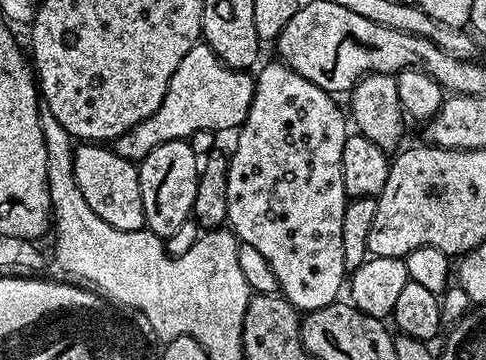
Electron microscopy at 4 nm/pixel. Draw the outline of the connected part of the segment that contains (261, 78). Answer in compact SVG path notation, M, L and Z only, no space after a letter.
M273 59L268 66L254 77L256 90L254 91L254 99L252 100L253 110L259 109L296 109L296 121L290 114L284 113L281 117L256 117L255 112L246 115L244 124L240 126L236 137L236 150L231 151L230 160L228 162L228 182L226 183L226 200L229 207L227 224L233 233L243 244L256 248L266 263L270 263L270 269L274 271L276 283L279 292L295 307L298 311L311 311L321 309L327 305L337 304L336 297L346 285L346 270L344 268L344 256L342 255L342 215L350 200L348 193L344 190L343 185L343 148L349 137L347 132L343 133L323 133L320 129L344 129L349 128L350 121L342 110L336 106L337 98L333 94L322 91L322 87L318 87L314 83L310 83L310 79L302 79L302 75L298 75L298 71L294 71L289 65L284 64L279 59Z

